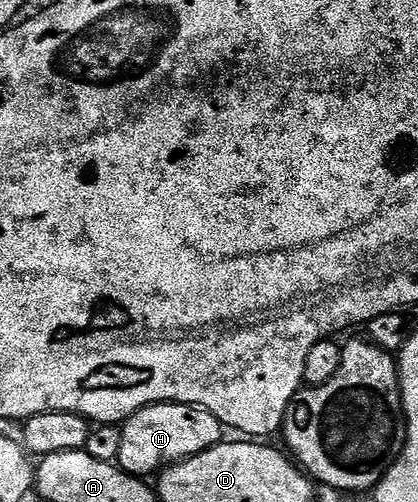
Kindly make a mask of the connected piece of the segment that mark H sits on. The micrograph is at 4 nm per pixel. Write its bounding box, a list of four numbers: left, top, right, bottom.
[118,404,226,476]

